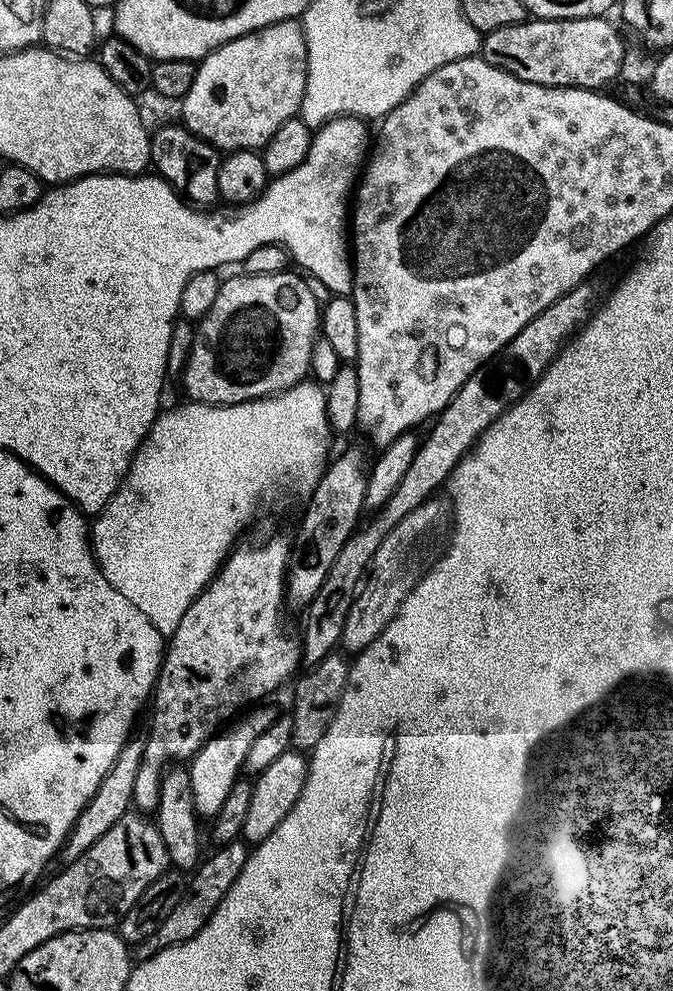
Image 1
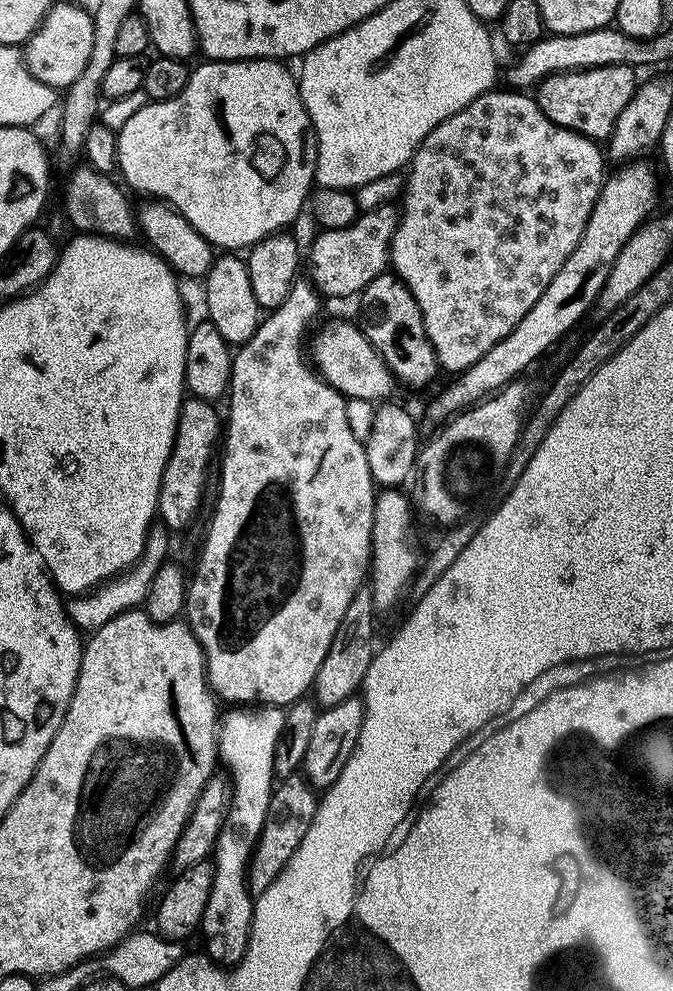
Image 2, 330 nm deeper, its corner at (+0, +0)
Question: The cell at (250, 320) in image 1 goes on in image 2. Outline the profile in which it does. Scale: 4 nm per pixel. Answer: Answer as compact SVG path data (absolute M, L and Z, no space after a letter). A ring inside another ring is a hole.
M336 320L314 336L310 340L310 360L320 377L331 388L338 390L348 400L362 398L384 402L391 397L388 395L392 392L392 384L394 385L393 374L378 354L378 350L370 346L370 342L360 333L355 323L347 324L344 320Z

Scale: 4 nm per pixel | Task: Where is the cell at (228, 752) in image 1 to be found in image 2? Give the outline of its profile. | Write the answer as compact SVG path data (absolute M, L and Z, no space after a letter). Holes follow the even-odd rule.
M236 706L233 712L223 713L218 724L218 760L228 767L232 775L230 779L230 807L228 817L224 820L222 830L212 849L210 863L212 865L212 885L210 886L210 902L206 902L206 910L202 914L199 935L204 935L203 951L215 964L229 970L242 962L250 942L250 926L252 925L252 906L254 897L248 890L246 873L252 851L256 848L256 839L260 837L262 826L266 822L266 814L270 806L274 787L274 746L278 742L278 734L282 730L284 708L280 706Z

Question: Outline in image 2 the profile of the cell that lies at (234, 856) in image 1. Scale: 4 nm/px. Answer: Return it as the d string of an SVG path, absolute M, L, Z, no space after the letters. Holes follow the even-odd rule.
M303 775L285 776L272 789L270 806L266 814L266 822L256 839L256 848L248 862L246 879L248 890L253 897L258 897L266 891L282 874L286 862L298 850L302 838L306 838L306 830L310 830L310 822L314 822L316 805L318 803L317 789L313 788Z

